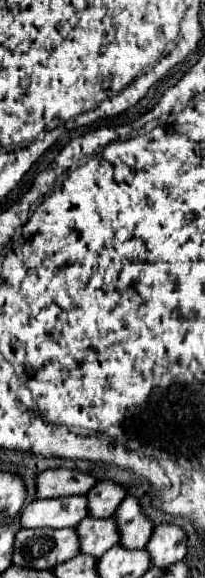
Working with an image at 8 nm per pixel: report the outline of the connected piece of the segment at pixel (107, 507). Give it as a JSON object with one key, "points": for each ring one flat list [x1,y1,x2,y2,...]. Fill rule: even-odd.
{"points":[[99,481,95,487,89,489,87,497,87,511,89,517,107,519,115,513,117,505,125,497,125,489,113,481]]}

